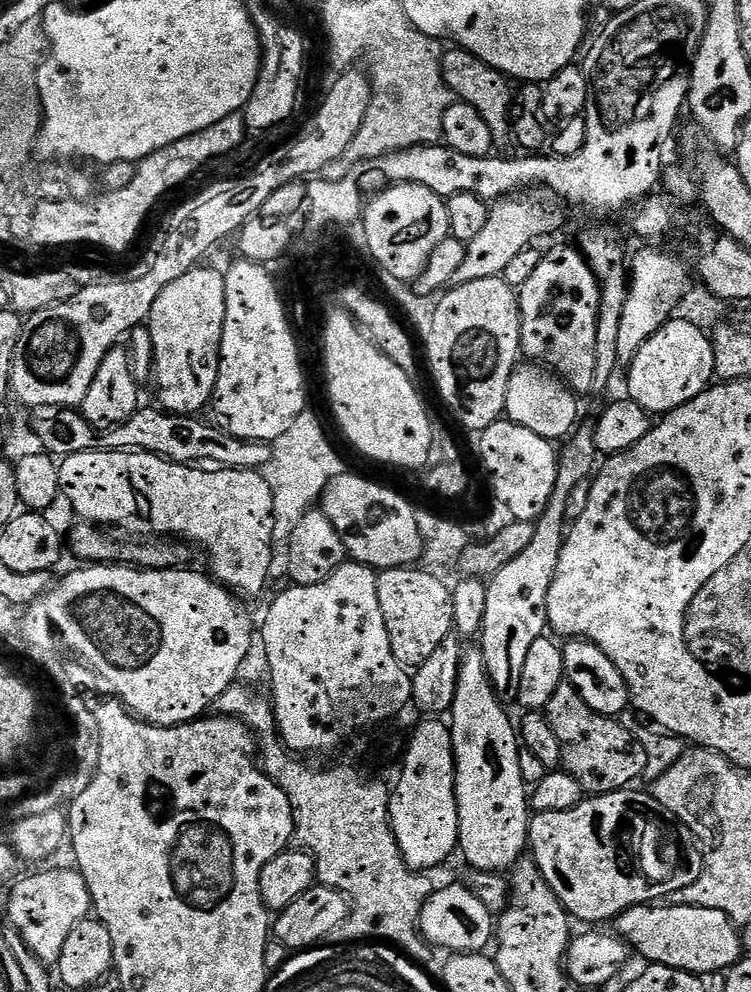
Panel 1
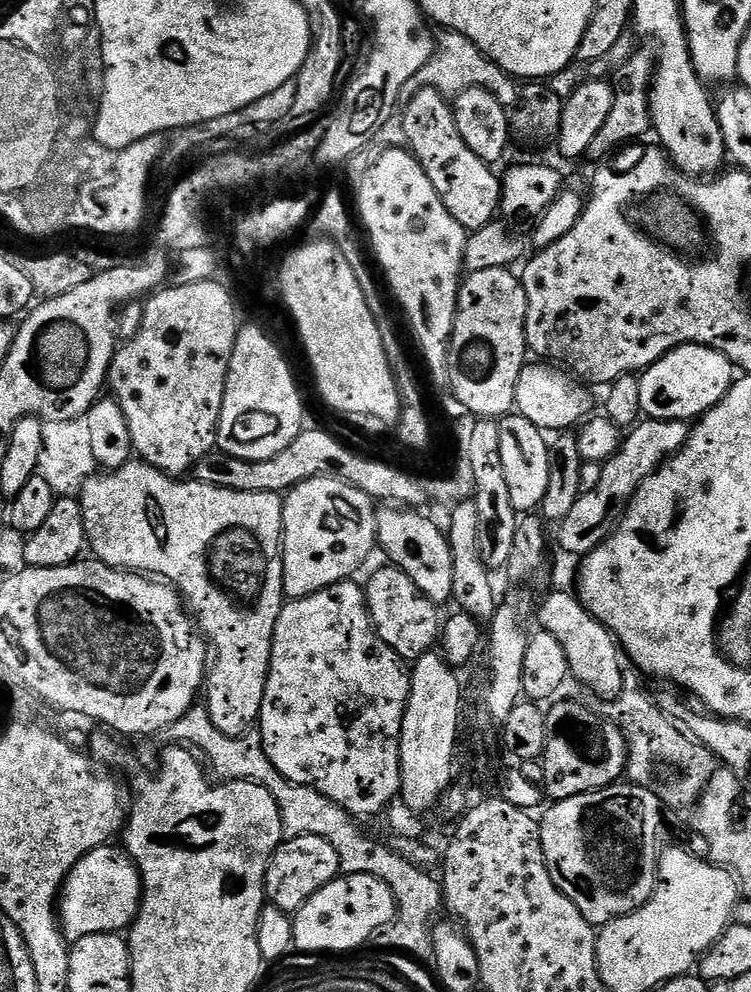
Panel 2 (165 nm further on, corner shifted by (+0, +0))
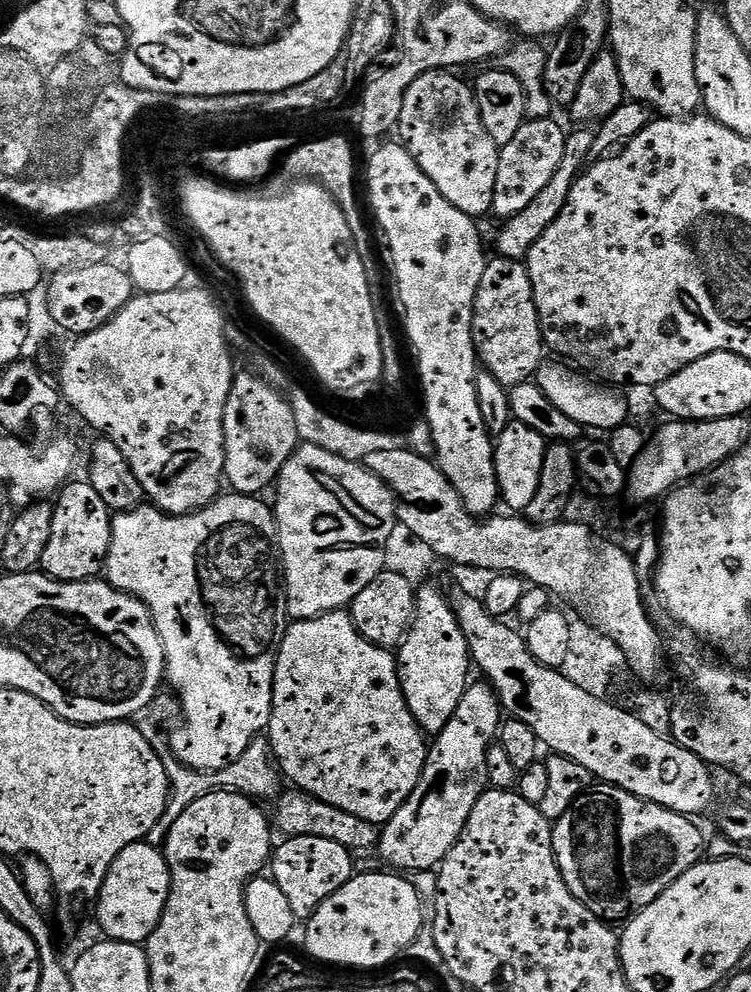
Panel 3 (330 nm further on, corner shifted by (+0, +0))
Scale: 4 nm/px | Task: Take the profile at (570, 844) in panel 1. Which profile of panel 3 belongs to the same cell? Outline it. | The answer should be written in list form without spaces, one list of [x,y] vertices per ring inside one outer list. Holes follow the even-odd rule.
[[[596,786],[583,792],[552,830],[552,845],[562,878],[587,908],[605,922],[627,921],[657,900],[686,870],[705,859],[704,836],[695,819],[666,810],[621,788]]]

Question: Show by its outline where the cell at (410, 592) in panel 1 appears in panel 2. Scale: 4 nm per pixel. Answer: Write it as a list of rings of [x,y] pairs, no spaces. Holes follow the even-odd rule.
[[[395,566],[380,568],[366,583],[366,595],[368,598],[368,613],[372,619],[374,630],[390,650],[400,655],[405,662],[415,662],[423,658],[427,652],[437,647],[442,636],[441,609],[410,577]]]

